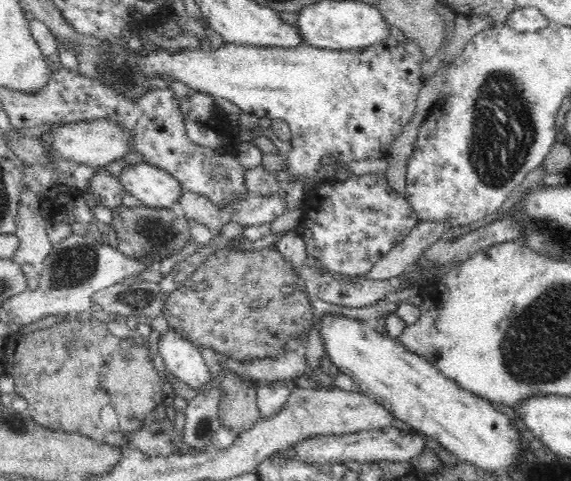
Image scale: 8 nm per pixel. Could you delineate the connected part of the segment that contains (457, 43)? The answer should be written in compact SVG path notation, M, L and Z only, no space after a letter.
M459 16L456 19L456 29L454 30L453 40L445 48L445 53L441 56L445 65L452 63L452 61L461 56L461 53L467 47L467 43L477 35L481 33L483 29L489 29L493 27L493 20L489 16Z

